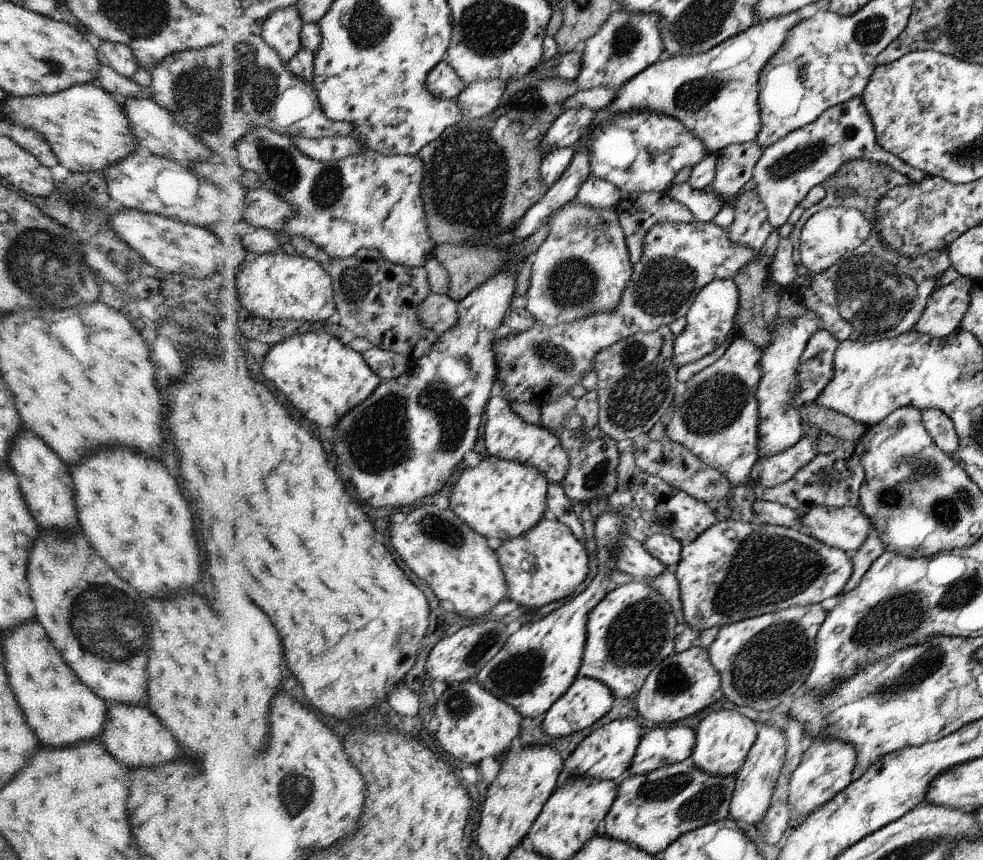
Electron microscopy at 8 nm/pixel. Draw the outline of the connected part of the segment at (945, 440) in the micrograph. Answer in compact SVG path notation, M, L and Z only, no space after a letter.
M926 409L922 413L924 426L931 437L935 439L936 444L958 460L956 452L959 445L959 436L956 434L952 419L938 409Z

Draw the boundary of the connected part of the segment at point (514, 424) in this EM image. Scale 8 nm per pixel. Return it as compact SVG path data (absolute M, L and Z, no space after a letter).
M493 395L487 406L488 420L484 426L485 446L490 457L505 461L516 461L536 467L546 477L547 482L560 483L569 473L569 454L560 442L559 436L541 423L532 424L524 421L520 415L512 411L506 397Z

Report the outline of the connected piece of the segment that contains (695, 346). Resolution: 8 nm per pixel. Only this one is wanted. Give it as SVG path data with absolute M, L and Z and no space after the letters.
M732 279L712 281L696 298L692 309L685 316L687 323L684 330L676 336L674 344L674 363L679 370L684 365L702 360L716 349L740 338L737 331L737 313L740 306L739 287Z

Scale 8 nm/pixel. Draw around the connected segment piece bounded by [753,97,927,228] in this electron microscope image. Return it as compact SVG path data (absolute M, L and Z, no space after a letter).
M862 97L851 98L850 101L833 106L802 129L796 129L780 141L764 150L764 158L756 167L755 189L759 199L768 211L768 218L774 228L786 225L792 210L816 184L822 184L831 177L840 165L852 159L872 159L874 162L887 164L904 176L910 183L920 182L926 173L904 162L898 155L884 150L875 137L874 120L867 110Z

